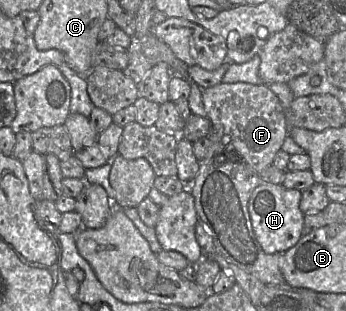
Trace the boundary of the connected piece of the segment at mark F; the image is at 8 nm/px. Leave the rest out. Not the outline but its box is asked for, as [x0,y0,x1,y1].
[202,82,289,173]

